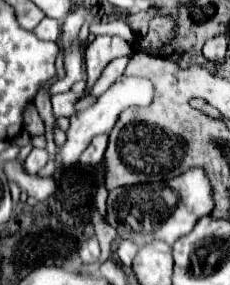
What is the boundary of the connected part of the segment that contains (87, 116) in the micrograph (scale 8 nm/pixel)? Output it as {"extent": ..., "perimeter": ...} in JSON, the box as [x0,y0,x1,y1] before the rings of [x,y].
{"extent":[58,77,154,165],"perimeter":[[[120,77],[116,83],[110,85],[110,89],[100,95],[96,99],[94,105],[90,105],[88,109],[76,113],[70,117],[70,129],[68,129],[68,141],[64,143],[64,147],[58,151],[58,159],[64,163],[64,165],[74,165],[82,151],[90,145],[90,141],[96,137],[96,135],[102,135],[102,133],[110,133],[112,127],[116,125],[116,119],[118,115],[128,109],[128,107],[148,107],[154,99],[154,85],[152,81],[144,81],[144,77]]]}

